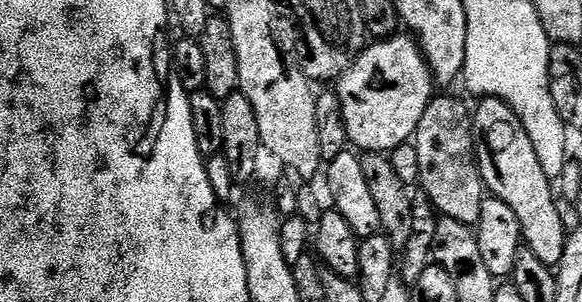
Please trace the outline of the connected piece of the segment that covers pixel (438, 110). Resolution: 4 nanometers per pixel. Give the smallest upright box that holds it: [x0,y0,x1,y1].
[413,95,487,227]

